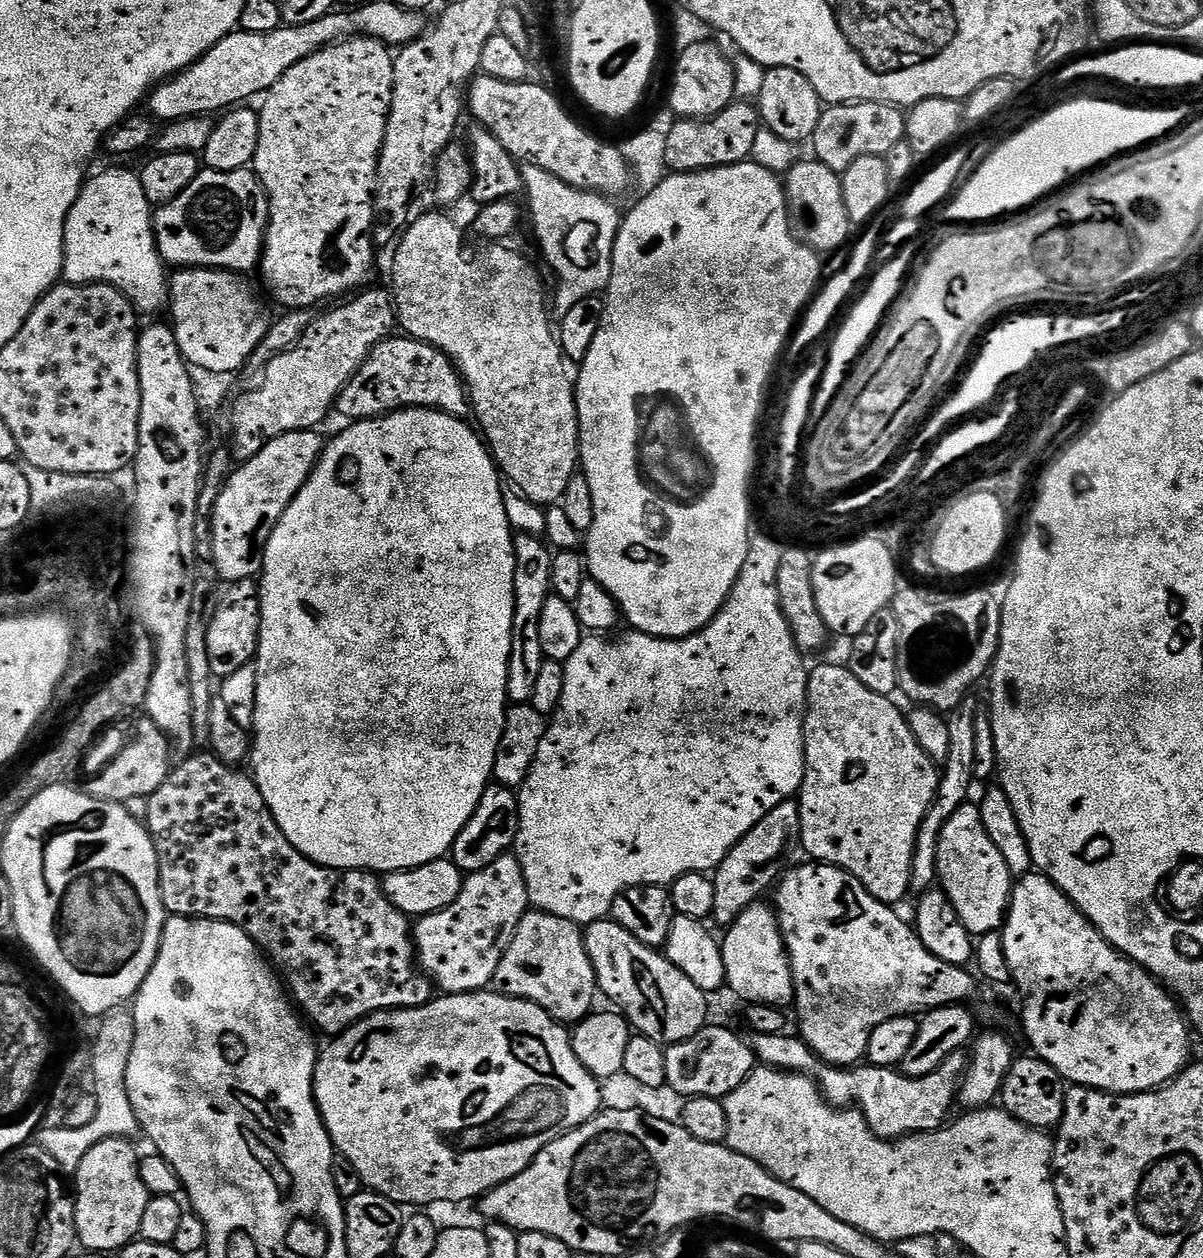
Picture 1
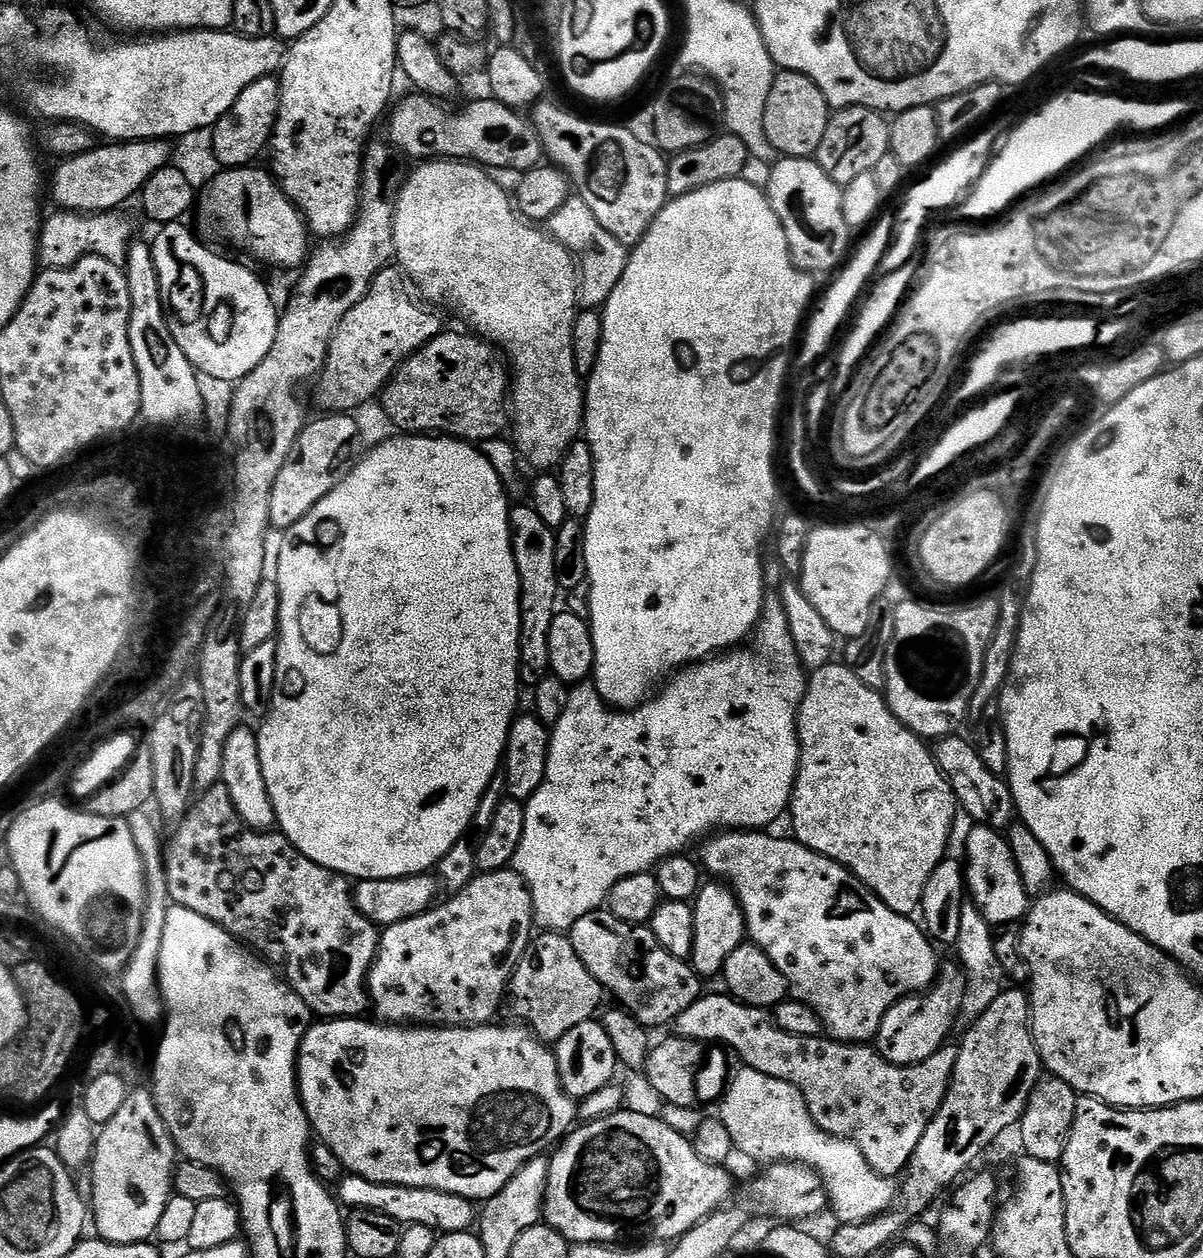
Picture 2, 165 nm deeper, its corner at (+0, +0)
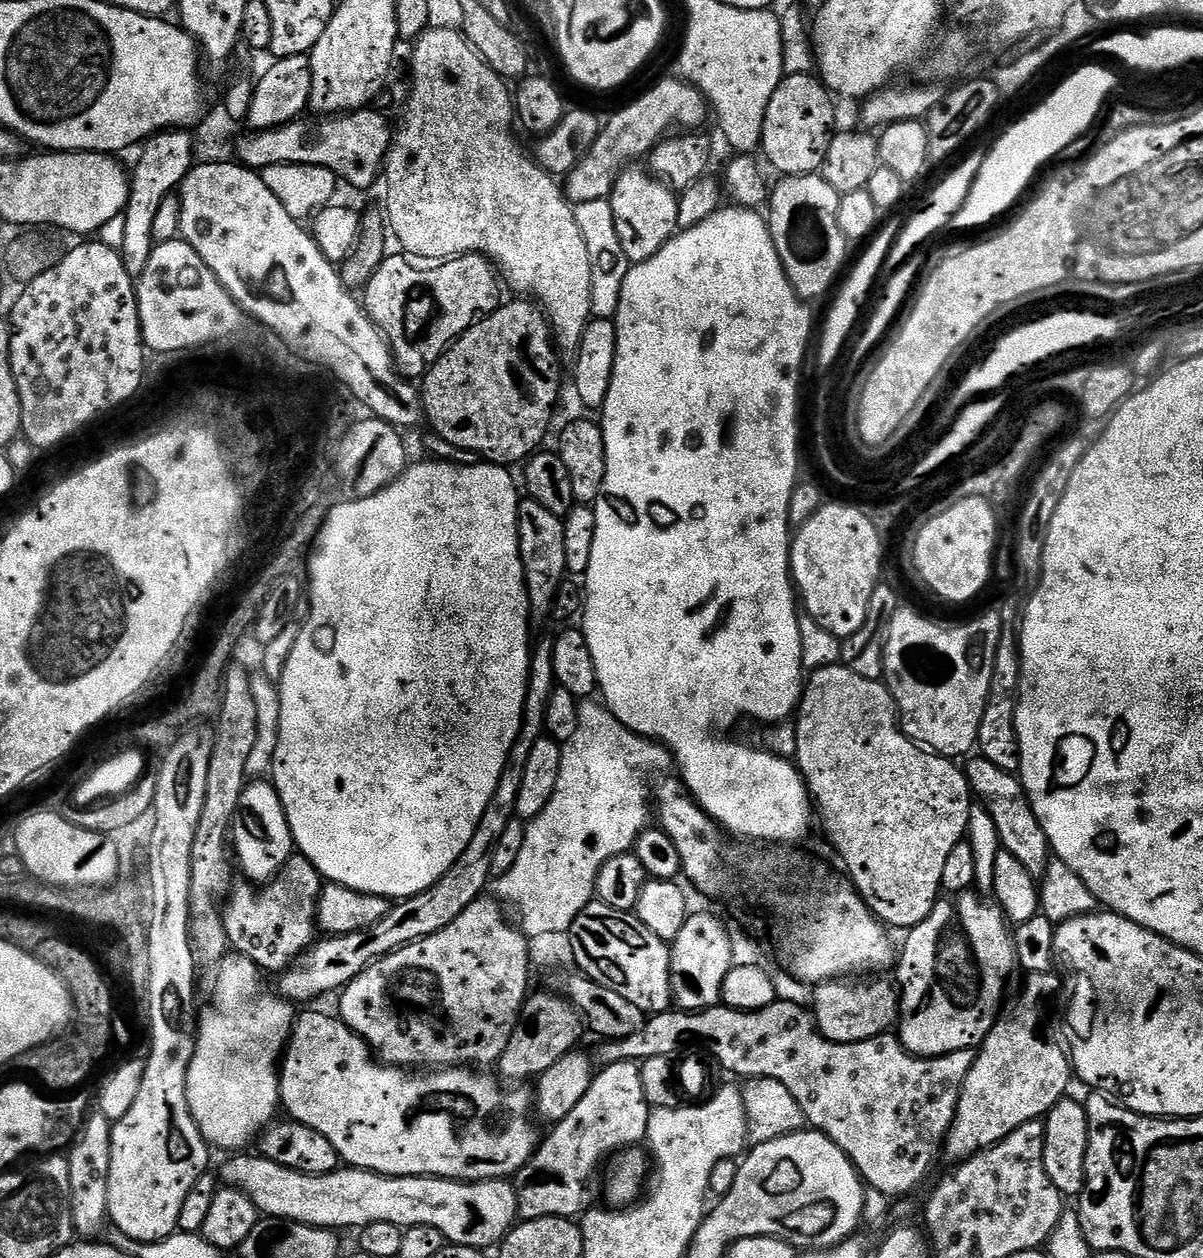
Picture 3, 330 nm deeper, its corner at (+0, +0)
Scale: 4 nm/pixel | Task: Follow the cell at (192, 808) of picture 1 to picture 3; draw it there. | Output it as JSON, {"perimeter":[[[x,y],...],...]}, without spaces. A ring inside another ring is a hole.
{"perimeter":[[[294,854],[261,887],[264,888],[261,892],[251,883],[238,884],[227,893],[222,904],[222,919],[229,945],[239,955],[253,960],[256,967],[265,973],[279,974],[301,952],[311,948],[317,939],[316,901],[320,897],[322,877],[305,856]]]}

